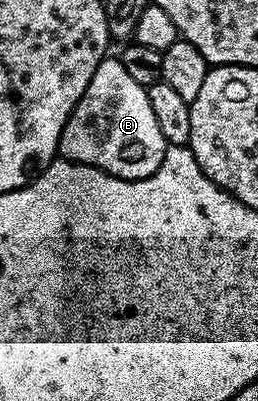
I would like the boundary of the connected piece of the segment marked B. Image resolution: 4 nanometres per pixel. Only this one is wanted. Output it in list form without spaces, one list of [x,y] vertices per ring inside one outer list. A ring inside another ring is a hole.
[[[104,56],[101,64],[97,64],[97,72],[93,72],[93,80],[89,80],[89,88],[85,88],[85,96],[81,96],[65,124],[59,154],[68,162],[80,162],[118,178],[148,178],[161,168],[167,147],[165,136],[161,136],[161,127],[157,125],[157,116],[153,116],[147,87],[137,84],[137,80],[125,72],[118,57]]]

